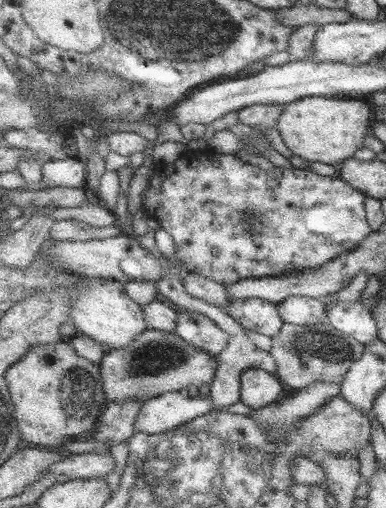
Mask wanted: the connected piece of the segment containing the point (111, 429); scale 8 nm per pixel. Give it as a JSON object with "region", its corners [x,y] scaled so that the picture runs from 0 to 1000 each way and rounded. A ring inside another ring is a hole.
{"region":[[[378,783],[363,785],[363,789],[352,785],[337,785],[337,789],[326,793],[306,793],[306,789],[288,791],[277,805],[272,807],[269,819],[262,823],[262,835],[254,839],[254,846],[244,850],[244,854],[233,854],[228,866],[249,866],[264,872],[275,872],[282,878],[308,876],[321,870],[334,868],[352,852],[352,823],[363,819],[368,811],[368,803],[373,803],[373,795],[378,795],[383,787]]]}

